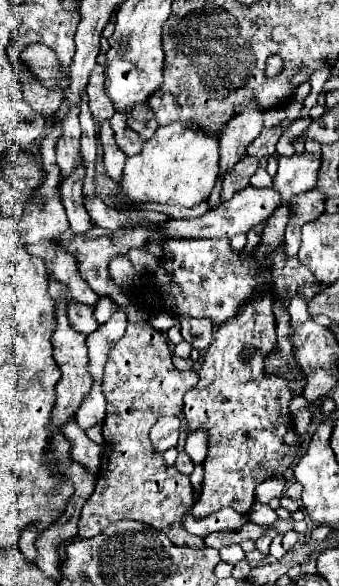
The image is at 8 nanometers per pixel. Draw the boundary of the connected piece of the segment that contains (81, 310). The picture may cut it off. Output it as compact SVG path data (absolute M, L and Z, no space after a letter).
M69 302L67 304L67 318L73 326L73 330L81 332L81 334L91 334L93 330L99 328L99 322L95 320L93 314L93 306L89 304L77 304L77 302Z

